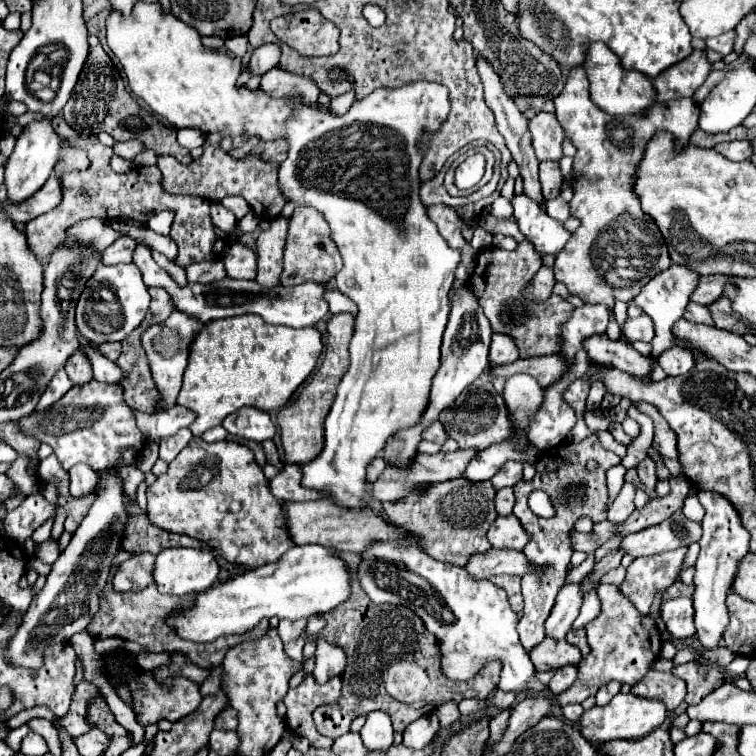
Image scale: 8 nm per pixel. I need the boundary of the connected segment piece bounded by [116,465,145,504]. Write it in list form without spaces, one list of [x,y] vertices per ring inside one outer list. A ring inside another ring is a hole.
[[[134,465],[118,470],[116,476],[122,480],[124,493],[129,497],[130,503],[137,503],[136,491],[139,484],[144,480],[144,473]]]

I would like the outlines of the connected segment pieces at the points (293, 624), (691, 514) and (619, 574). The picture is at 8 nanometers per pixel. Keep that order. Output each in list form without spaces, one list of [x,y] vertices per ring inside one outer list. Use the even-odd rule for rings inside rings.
[[[300,618],[300,620],[280,620],[278,624],[278,634],[282,638],[282,642],[292,642],[296,638],[300,638],[306,630],[306,618]]]
[[[694,494],[694,496],[690,496],[690,498],[686,498],[686,502],[684,502],[684,514],[686,514],[686,518],[688,520],[694,520],[694,522],[700,522],[705,515],[705,509],[698,502],[698,496]]]
[[[618,566],[618,568],[610,570],[610,572],[606,572],[606,574],[602,576],[602,582],[604,582],[604,584],[620,586],[620,584],[622,584],[622,580],[624,580],[624,574],[626,574],[626,568],[624,568],[624,566]]]

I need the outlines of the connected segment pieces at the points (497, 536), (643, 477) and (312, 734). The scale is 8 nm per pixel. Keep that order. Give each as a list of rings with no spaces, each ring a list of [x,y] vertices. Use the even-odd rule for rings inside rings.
[[[514,514],[498,516],[492,528],[488,530],[488,540],[494,548],[508,548],[508,550],[522,550],[528,542],[528,534],[518,522]]]
[[[640,462],[636,466],[636,470],[638,470],[638,478],[640,478],[642,484],[646,484],[650,488],[656,486],[658,478],[656,478],[656,466],[654,466],[654,462]]]
[[[306,676],[298,688],[288,690],[286,704],[286,726],[300,738],[306,738],[314,748],[330,750],[332,738],[318,734],[312,712],[324,704],[336,704],[342,694],[342,678],[334,676],[326,684],[314,682],[314,676]]]

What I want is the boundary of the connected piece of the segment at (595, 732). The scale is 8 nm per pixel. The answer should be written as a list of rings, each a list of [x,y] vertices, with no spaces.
[[[616,694],[608,706],[594,706],[592,710],[586,710],[580,720],[582,736],[590,742],[610,742],[618,738],[642,738],[650,734],[654,728],[658,728],[666,720],[666,706],[662,702],[656,702],[656,698],[638,698],[636,694]]]

